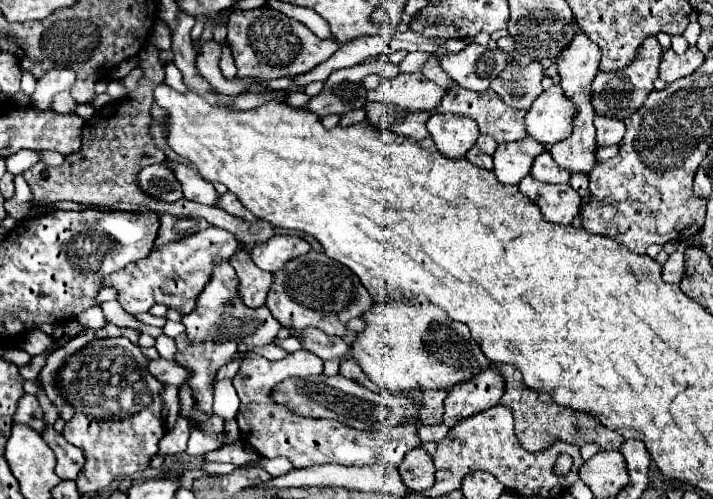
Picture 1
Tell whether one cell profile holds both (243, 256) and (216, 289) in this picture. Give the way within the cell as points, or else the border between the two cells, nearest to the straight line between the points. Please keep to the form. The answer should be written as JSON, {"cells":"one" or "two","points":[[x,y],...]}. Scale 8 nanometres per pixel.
{"cells":"two","points":[[230,263],[239,277],[239,292],[245,304],[251,308],[266,305]]}

